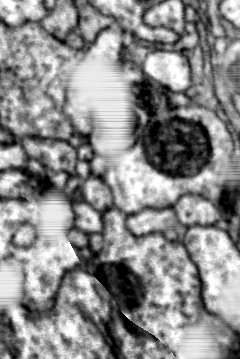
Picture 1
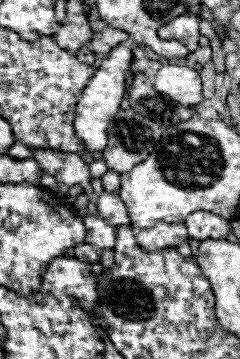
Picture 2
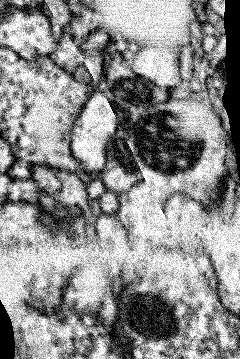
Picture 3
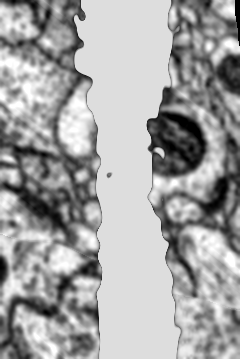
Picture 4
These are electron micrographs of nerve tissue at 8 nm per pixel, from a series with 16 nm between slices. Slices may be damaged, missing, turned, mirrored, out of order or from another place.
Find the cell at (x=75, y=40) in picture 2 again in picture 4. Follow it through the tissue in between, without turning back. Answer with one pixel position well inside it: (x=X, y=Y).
(x=59, y=37)

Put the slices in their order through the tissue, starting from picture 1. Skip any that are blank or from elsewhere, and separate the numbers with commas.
1, 2, 3, 4

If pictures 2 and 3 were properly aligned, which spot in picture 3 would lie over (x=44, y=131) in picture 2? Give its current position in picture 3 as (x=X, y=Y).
(x=42, y=151)

